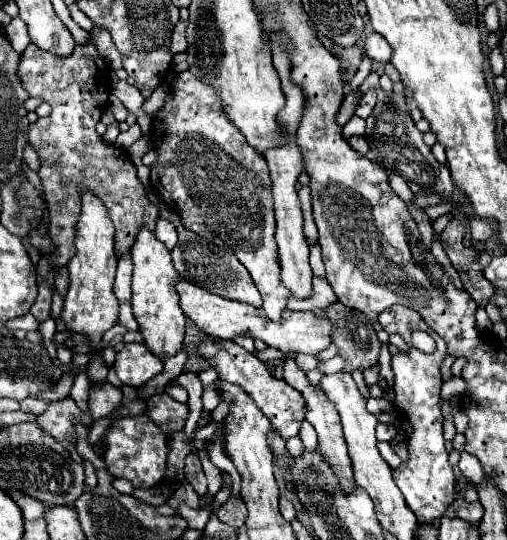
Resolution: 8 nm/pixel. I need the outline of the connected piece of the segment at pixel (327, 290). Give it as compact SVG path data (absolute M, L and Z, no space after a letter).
M312 278L312 297L308 300L298 300L293 297L287 301L287 309L292 311L325 310L338 299L326 278Z

